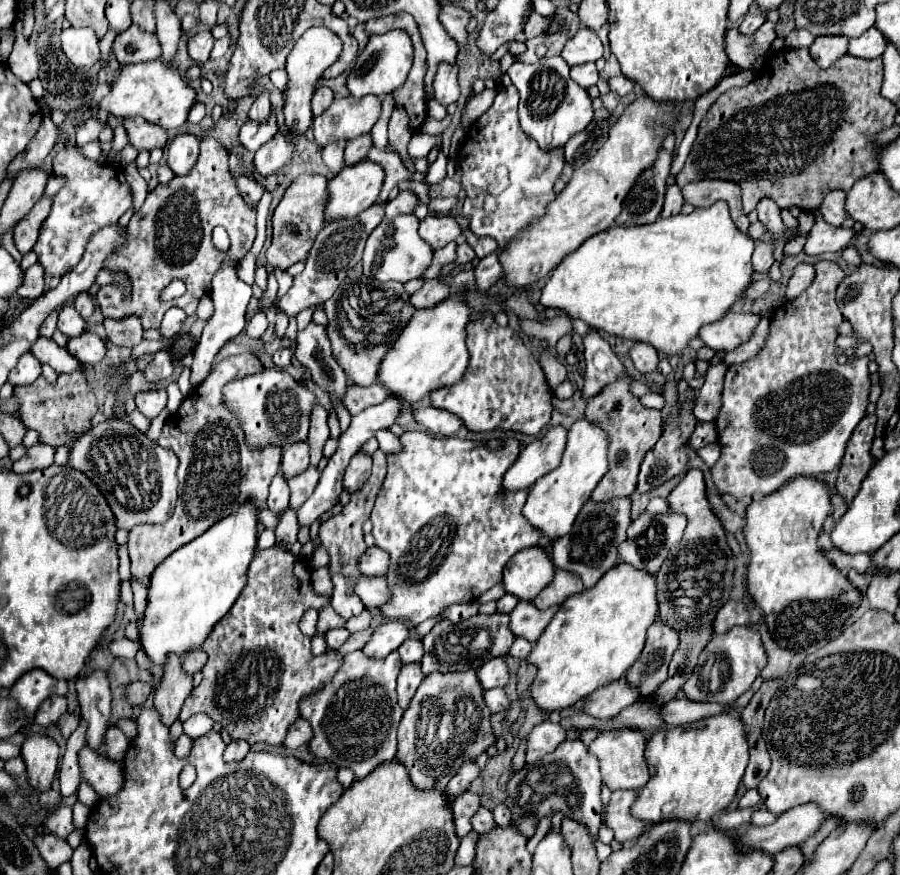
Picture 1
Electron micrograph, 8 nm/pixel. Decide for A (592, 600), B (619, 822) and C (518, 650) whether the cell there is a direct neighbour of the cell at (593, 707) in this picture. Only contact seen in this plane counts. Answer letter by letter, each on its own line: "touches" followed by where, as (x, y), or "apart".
A: touches (601, 686)
B: apart
C: apart

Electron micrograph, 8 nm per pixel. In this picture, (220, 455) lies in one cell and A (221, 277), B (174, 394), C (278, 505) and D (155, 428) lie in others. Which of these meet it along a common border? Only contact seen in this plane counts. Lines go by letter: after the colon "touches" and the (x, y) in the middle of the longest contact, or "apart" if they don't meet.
A: touches (205, 377)
B: touches (178, 406)
C: touches (268, 487)
D: touches (163, 427)

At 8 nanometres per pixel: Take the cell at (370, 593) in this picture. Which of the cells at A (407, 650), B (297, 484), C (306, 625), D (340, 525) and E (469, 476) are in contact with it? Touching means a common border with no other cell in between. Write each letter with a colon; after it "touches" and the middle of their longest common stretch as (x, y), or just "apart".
A: apart
B: apart
C: apart
D: touches (357, 593)
E: touches (390, 593)

